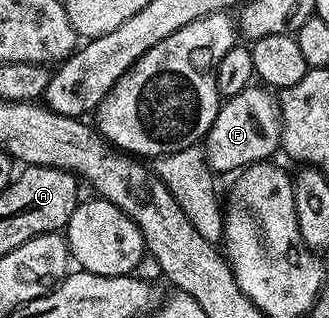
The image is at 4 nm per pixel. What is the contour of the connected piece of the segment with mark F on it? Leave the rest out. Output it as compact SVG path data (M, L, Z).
M252 84L220 105L205 139L207 167L216 175L234 175L255 162L268 161L282 145L283 123L278 97L266 87Z

